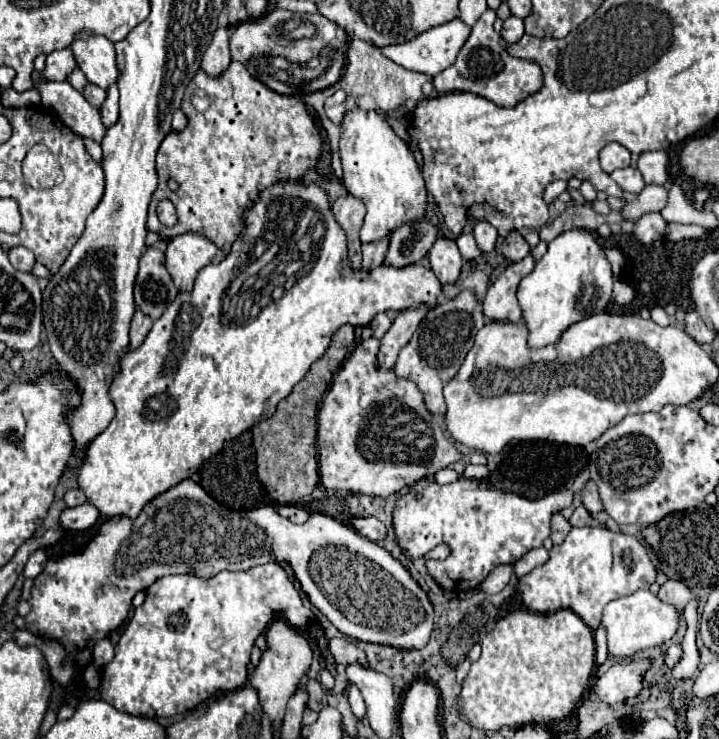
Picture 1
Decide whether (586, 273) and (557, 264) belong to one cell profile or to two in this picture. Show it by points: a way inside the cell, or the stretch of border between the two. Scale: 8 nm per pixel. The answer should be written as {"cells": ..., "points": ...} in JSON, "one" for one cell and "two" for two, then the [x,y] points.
{"cells":"one","points":[[586,272]]}

